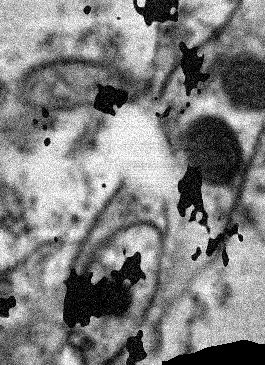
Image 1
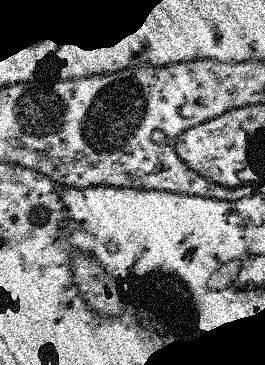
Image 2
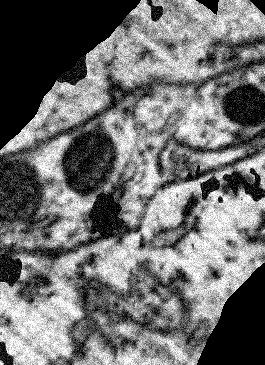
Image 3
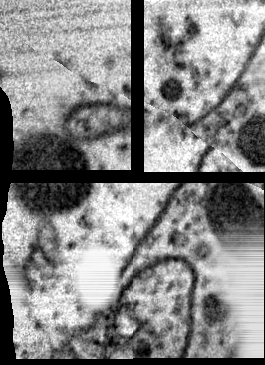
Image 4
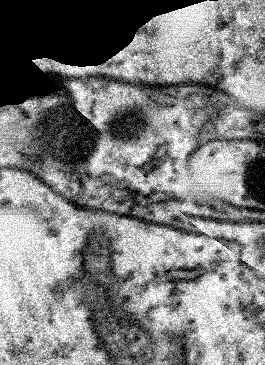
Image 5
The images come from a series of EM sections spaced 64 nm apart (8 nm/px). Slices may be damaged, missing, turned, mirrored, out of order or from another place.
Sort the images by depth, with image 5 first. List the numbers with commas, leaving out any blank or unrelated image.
5, 3, 1, 2, 4

